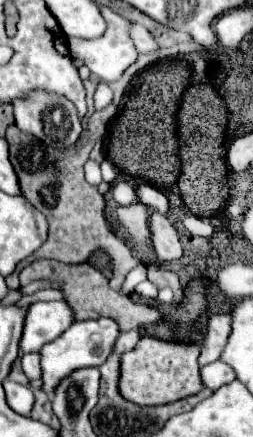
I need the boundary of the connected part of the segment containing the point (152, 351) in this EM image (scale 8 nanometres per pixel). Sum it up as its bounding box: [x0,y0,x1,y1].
[118,337,202,407]

